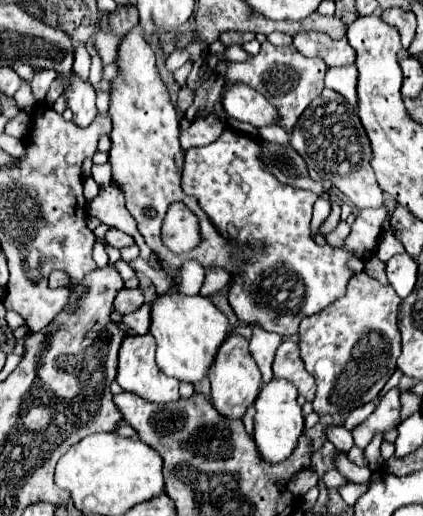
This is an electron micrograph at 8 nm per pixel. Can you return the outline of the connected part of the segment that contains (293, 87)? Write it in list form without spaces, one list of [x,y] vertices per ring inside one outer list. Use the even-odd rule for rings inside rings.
[[[215,42],[209,46],[209,54],[211,56],[217,56],[219,62],[223,62],[227,66],[225,70],[225,86],[223,86],[223,92],[221,96],[225,94],[225,88],[231,84],[231,82],[243,82],[247,86],[251,86],[253,90],[261,92],[267,102],[273,102],[273,106],[277,106],[277,110],[281,110],[281,126],[285,130],[291,130],[297,122],[297,118],[303,114],[303,110],[317,98],[321,96],[325,84],[325,72],[327,72],[327,66],[325,62],[321,62],[321,58],[307,58],[303,56],[295,46],[273,46],[271,42],[263,42],[261,44],[261,52],[245,62],[245,64],[239,64],[239,62],[229,62],[223,58],[223,52],[227,50],[227,46],[223,42]]]

